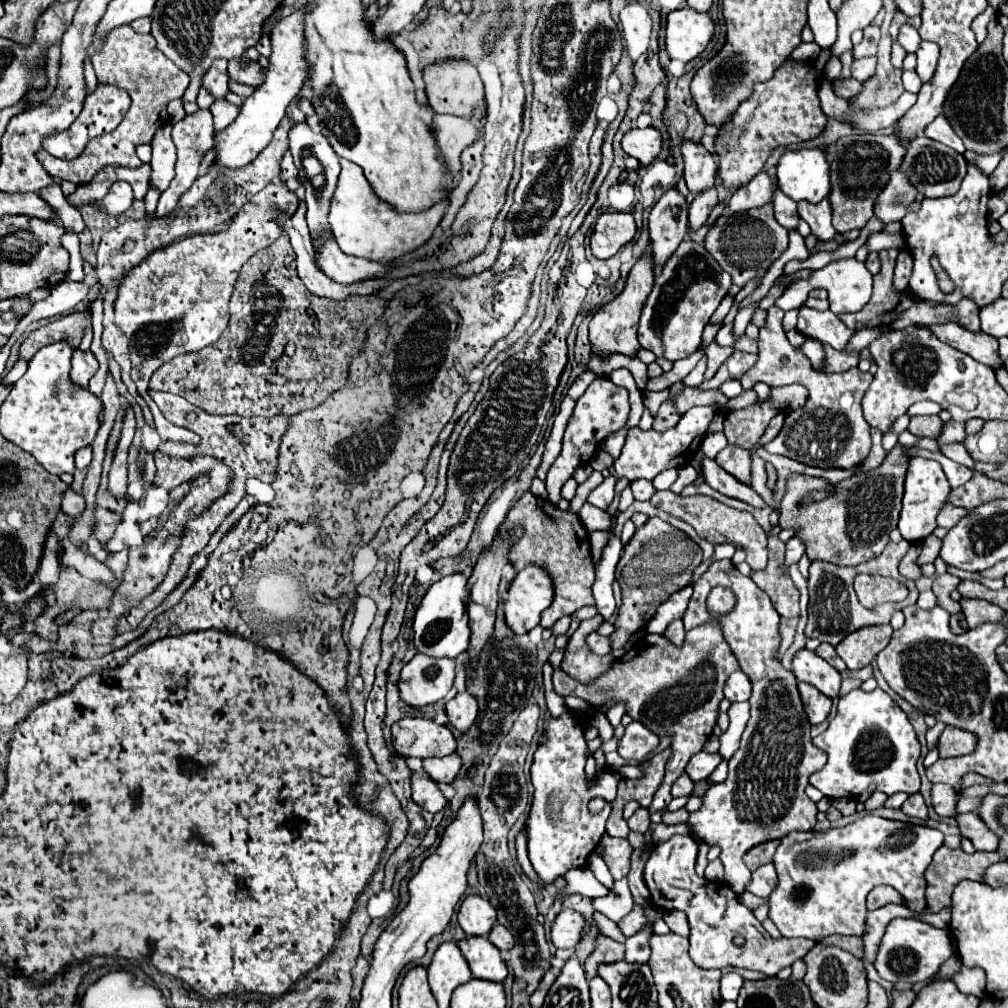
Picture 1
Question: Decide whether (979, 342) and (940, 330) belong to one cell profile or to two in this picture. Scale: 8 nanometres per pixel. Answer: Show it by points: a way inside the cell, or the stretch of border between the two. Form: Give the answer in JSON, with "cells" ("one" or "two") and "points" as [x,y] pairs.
{"cells":"one","points":[[960,341]]}

